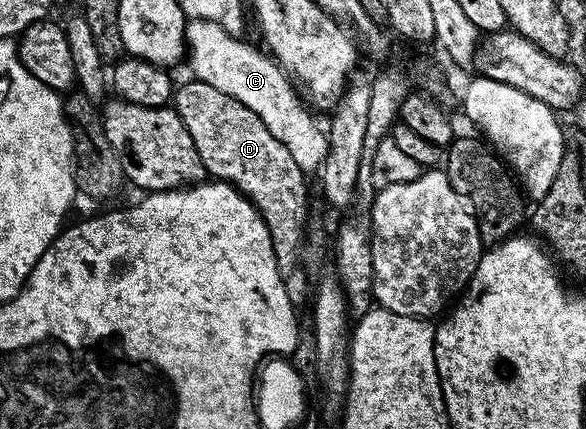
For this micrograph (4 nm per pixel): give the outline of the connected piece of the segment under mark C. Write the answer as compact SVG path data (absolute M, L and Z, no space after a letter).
M192 18L187 24L185 40L189 48L189 59L191 55L191 71L195 74L192 76L198 82L213 85L213 89L221 89L221 93L245 105L245 109L251 109L261 119L265 129L269 129L269 133L273 133L273 137L277 137L277 141L281 141L281 145L293 153L293 161L297 161L302 171L318 172L323 166L323 160L327 158L329 139L324 128L322 131L311 120L312 112L300 96L300 100L295 96L296 88L287 72L270 54L264 53L258 46L250 47L243 41L242 38L225 33L221 25L208 19Z

